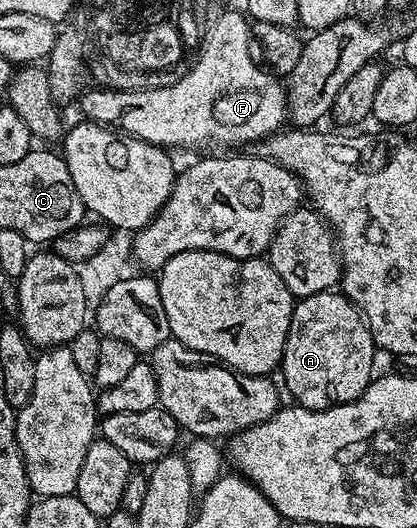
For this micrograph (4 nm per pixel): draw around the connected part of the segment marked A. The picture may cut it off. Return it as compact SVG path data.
M325 290L308 298L296 301L295 311L289 324L289 336L285 340L285 352L281 363L281 375L285 378L295 402L306 410L328 410L330 406L340 406L357 400L373 381L371 369L375 366L377 347L367 320L359 309L341 292Z

